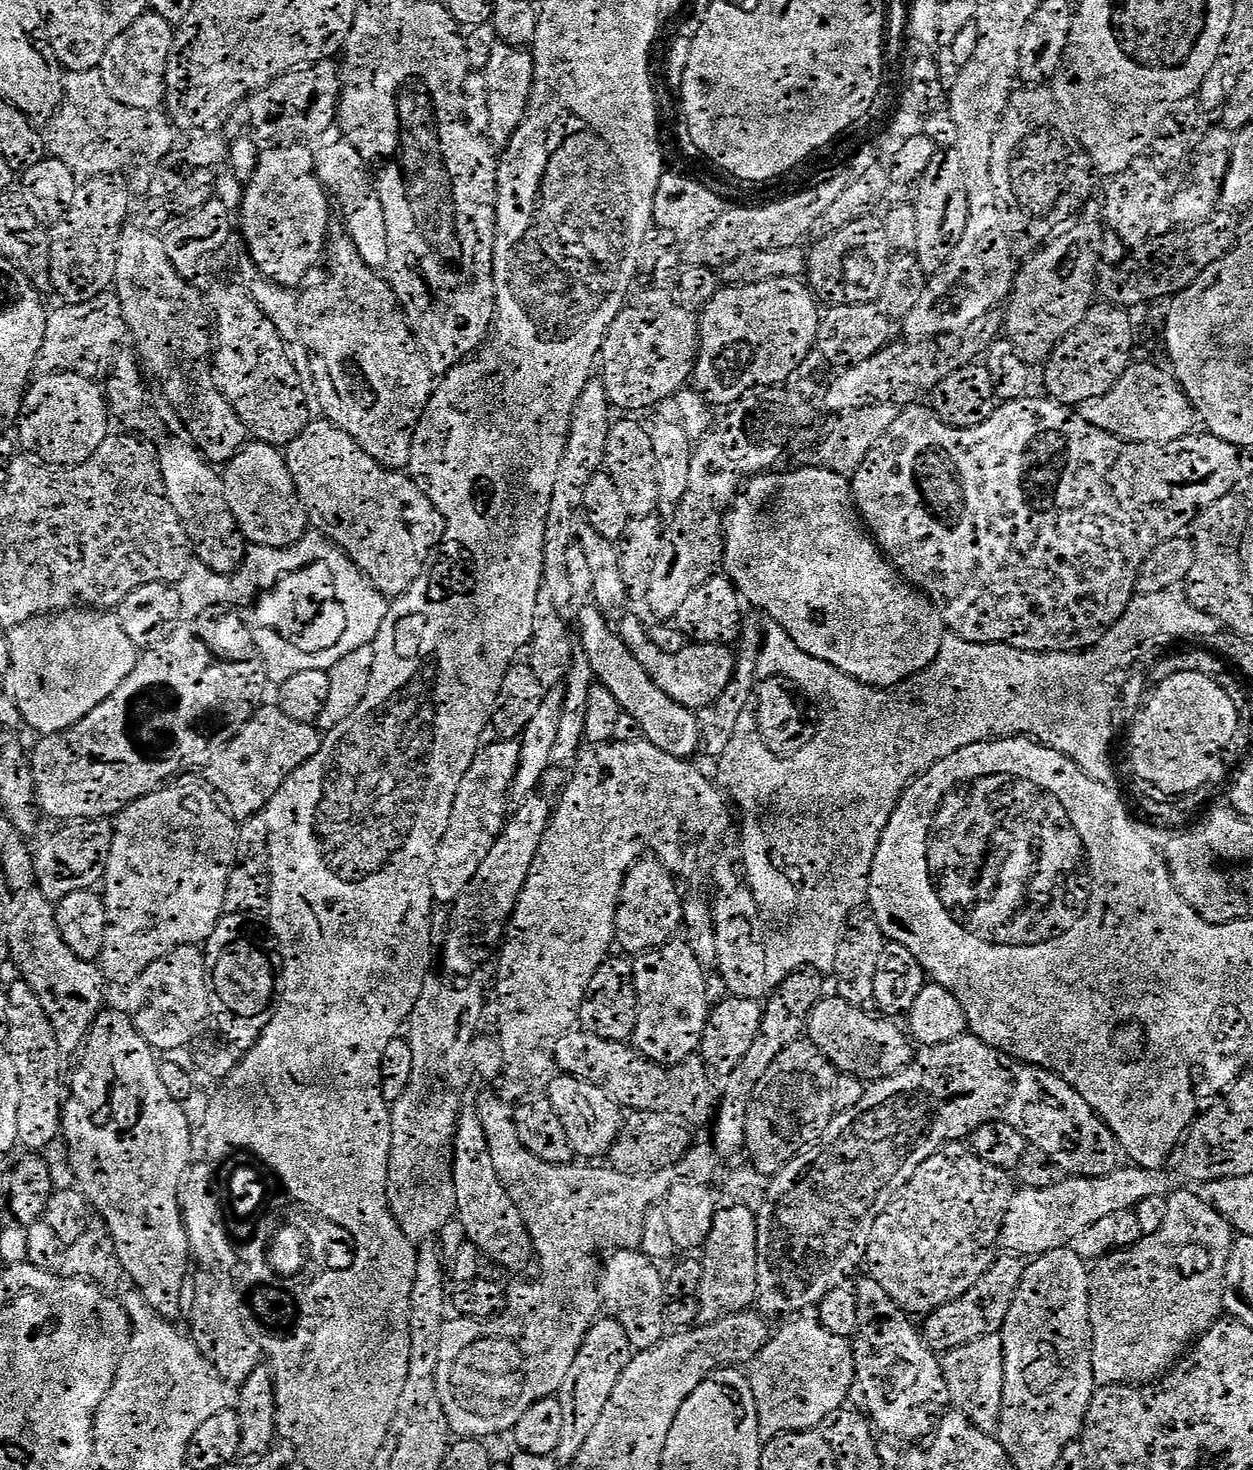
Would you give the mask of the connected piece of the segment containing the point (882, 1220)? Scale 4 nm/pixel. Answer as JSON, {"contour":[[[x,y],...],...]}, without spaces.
{"contour":[[[967,1143],[945,1144],[914,1170],[914,1178],[904,1184],[904,1189],[882,1210],[878,1222],[874,1222],[870,1246],[864,1255],[867,1275],[913,1318],[926,1317],[946,1306],[946,1302],[962,1298],[996,1262],[1013,1191],[1013,1177],[1003,1168],[990,1164]]]}

